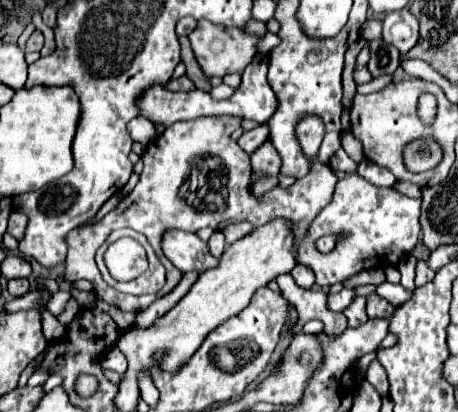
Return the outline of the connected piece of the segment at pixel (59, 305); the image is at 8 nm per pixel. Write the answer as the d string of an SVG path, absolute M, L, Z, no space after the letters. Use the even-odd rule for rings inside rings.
M59 291L59 293L55 293L55 295L51 297L51 301L47 303L47 309L49 309L53 315L59 315L59 313L65 311L65 305L67 305L69 299L71 299L71 291Z

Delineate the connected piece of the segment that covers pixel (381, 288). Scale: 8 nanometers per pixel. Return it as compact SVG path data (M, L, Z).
M383 282L380 285L377 285L377 289L375 289L375 293L379 295L379 297L383 297L383 299L387 299L391 305L395 305L395 307L399 307L399 305L403 305L411 297L413 292L401 289L401 285L392 284L389 282Z

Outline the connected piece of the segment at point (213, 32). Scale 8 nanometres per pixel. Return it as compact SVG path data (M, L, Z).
M199 21L195 31L189 35L189 41L191 41L193 53L195 53L201 69L205 71L205 75L223 77L227 73L243 73L243 69L257 55L255 45L257 45L259 37L243 33L241 29L235 29L235 27L223 27L223 25L215 25L211 21Z

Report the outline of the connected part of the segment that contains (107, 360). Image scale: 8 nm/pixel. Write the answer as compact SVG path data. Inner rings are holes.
M109 348L102 353L100 363L103 368L116 370L119 374L124 374L128 367L127 359L117 348Z

